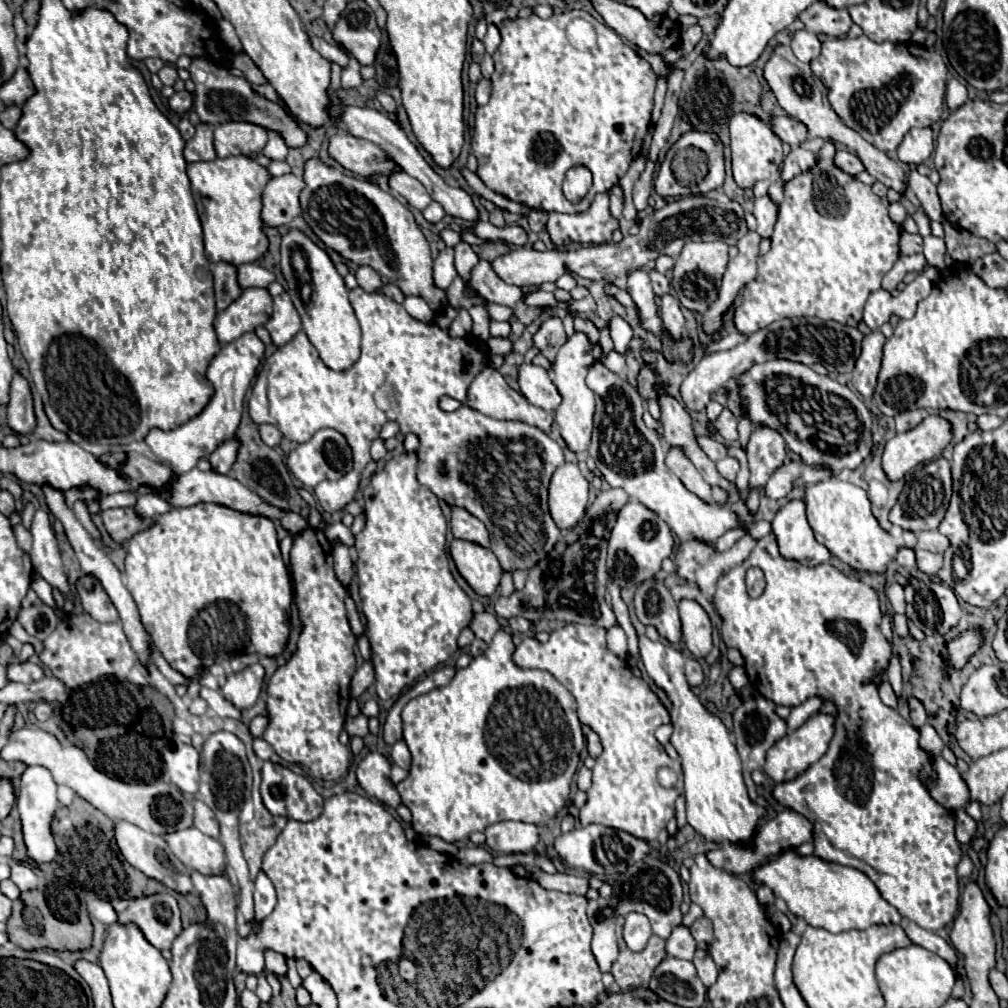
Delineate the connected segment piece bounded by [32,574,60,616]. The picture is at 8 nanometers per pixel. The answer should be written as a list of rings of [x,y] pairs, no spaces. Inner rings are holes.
[[[38,574],[32,576],[32,588],[34,588],[34,592],[38,594],[38,598],[40,598],[44,604],[48,604],[50,608],[54,608],[56,616],[60,616],[60,614],[58,614],[58,608],[56,608],[56,600],[54,600],[54,596],[52,596],[52,586],[50,586],[42,576],[38,576]]]

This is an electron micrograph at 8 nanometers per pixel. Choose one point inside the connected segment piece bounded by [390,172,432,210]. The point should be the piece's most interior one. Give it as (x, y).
(411, 190)

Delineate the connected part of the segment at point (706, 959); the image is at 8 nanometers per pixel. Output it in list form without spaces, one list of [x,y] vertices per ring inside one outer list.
[[[698,950],[696,954],[694,954],[694,966],[696,966],[696,970],[698,970],[698,976],[702,978],[702,982],[704,982],[704,986],[708,988],[708,986],[712,986],[714,982],[716,982],[716,976],[718,976],[718,970],[716,970],[716,964],[714,964],[714,960],[710,958],[710,954],[706,952],[706,950]]]

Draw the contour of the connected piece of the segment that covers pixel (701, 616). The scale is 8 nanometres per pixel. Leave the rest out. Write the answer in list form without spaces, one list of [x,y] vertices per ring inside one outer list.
[[[683,599],[680,606],[680,620],[684,632],[684,644],[696,658],[704,658],[712,650],[712,626],[704,608],[694,600]]]

